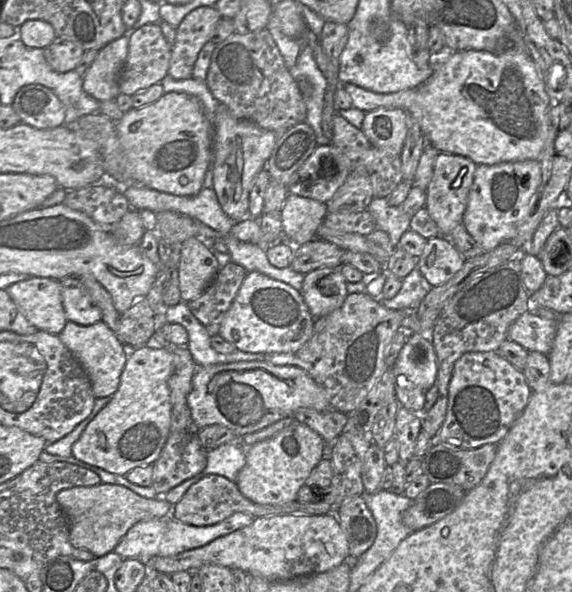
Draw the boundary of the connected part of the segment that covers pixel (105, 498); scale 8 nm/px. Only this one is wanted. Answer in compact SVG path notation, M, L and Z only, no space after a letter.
M101 482L95 486L79 486L61 490L57 502L69 522L70 543L101 557L113 551L127 531L135 524L150 519L172 516L173 505L163 497L144 498L132 490Z

